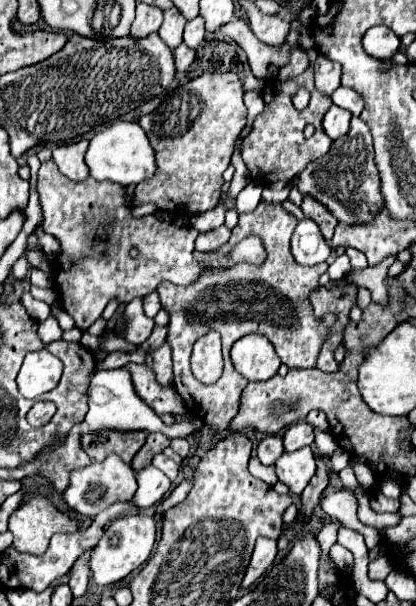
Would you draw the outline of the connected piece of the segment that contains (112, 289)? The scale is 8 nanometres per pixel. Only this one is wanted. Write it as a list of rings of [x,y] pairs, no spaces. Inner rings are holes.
[[[52,159],[44,161],[40,167],[36,191],[42,207],[42,221],[38,225],[60,243],[60,255],[56,257],[58,265],[52,275],[60,293],[60,305],[80,331],[86,331],[112,299],[128,303],[136,297],[150,295],[162,281],[188,285],[206,269],[228,269],[236,263],[260,265],[266,259],[262,239],[250,235],[224,259],[196,261],[192,251],[198,231],[192,225],[178,227],[176,223],[162,221],[154,215],[148,215],[148,219],[132,217],[132,203],[126,205],[126,189],[122,185],[108,181],[100,183],[92,177],[78,183],[70,181],[58,171]],[[132,247],[138,251],[136,257],[130,255]]]

